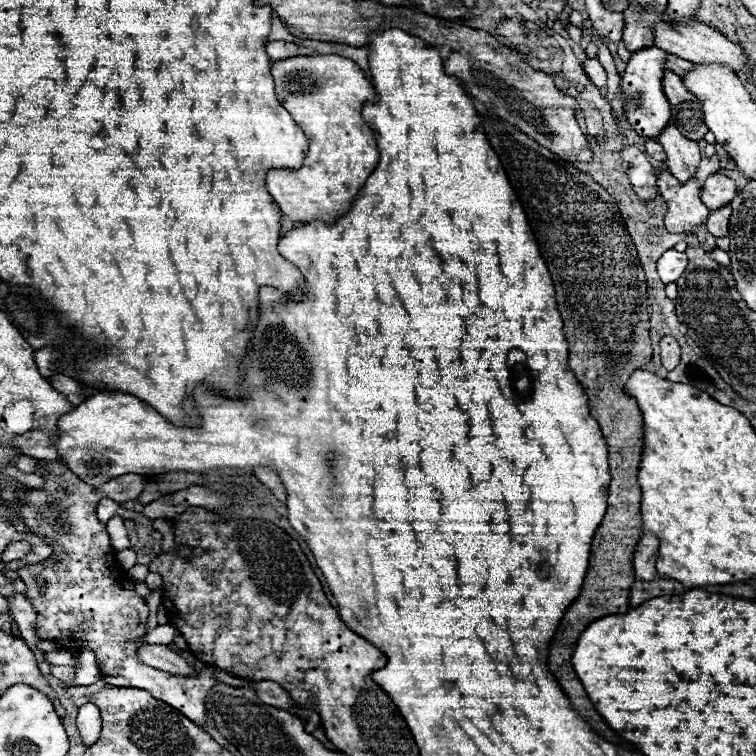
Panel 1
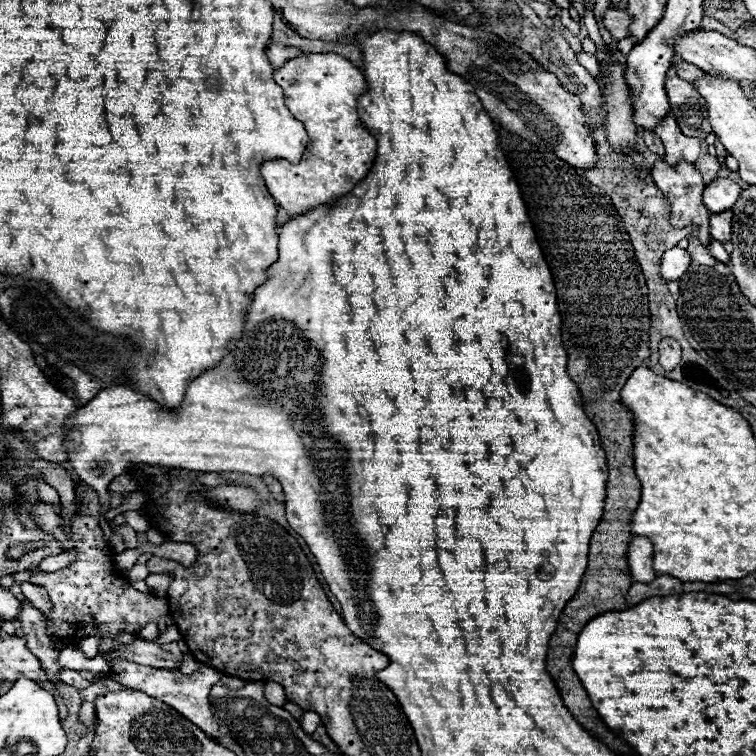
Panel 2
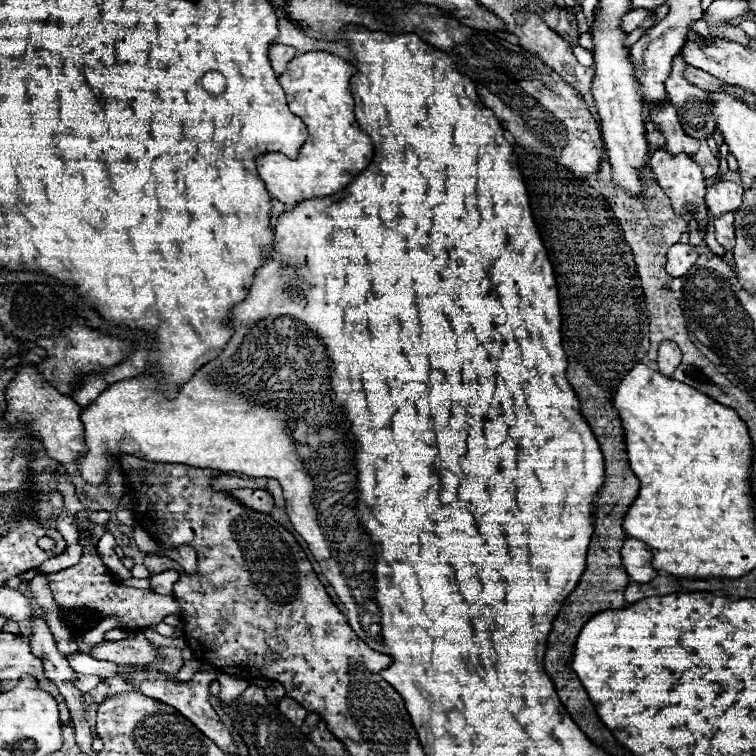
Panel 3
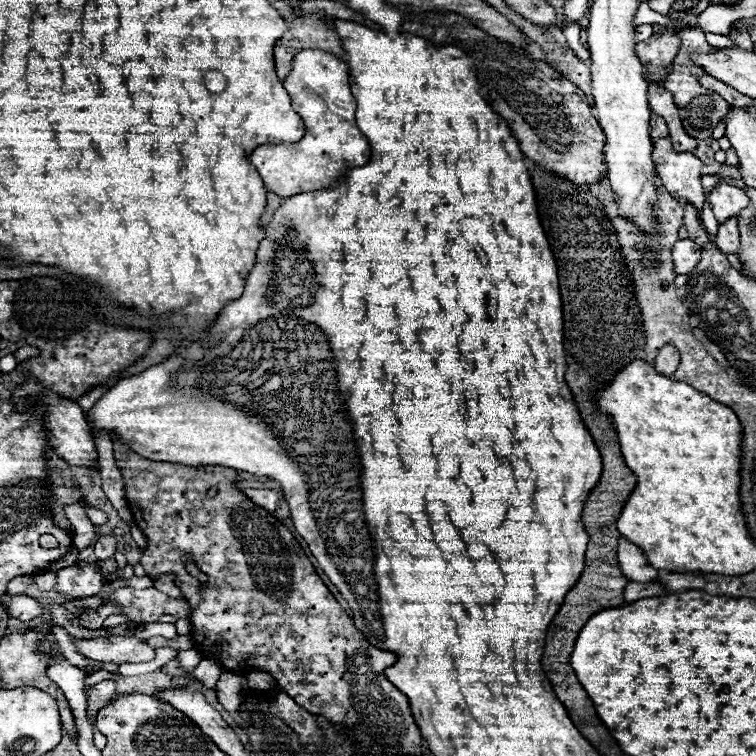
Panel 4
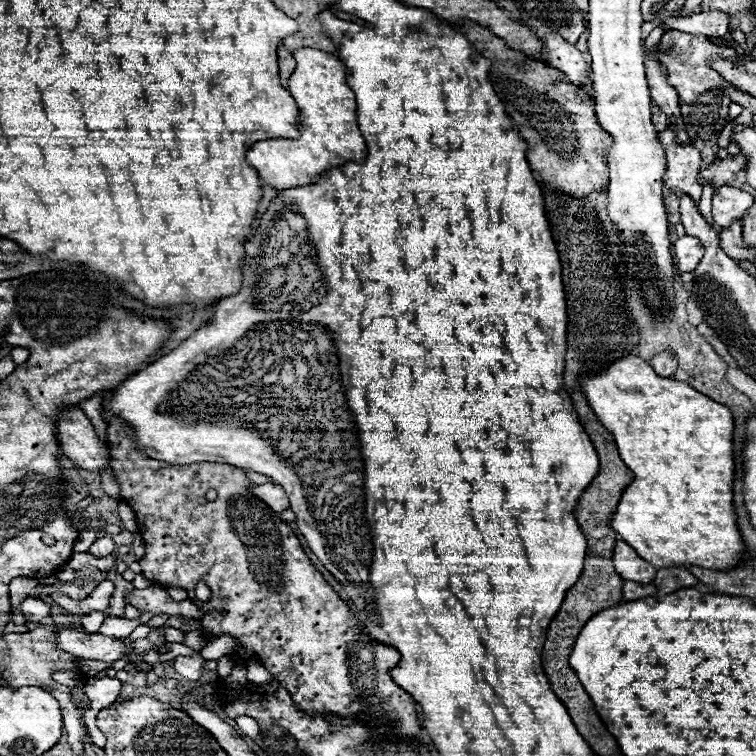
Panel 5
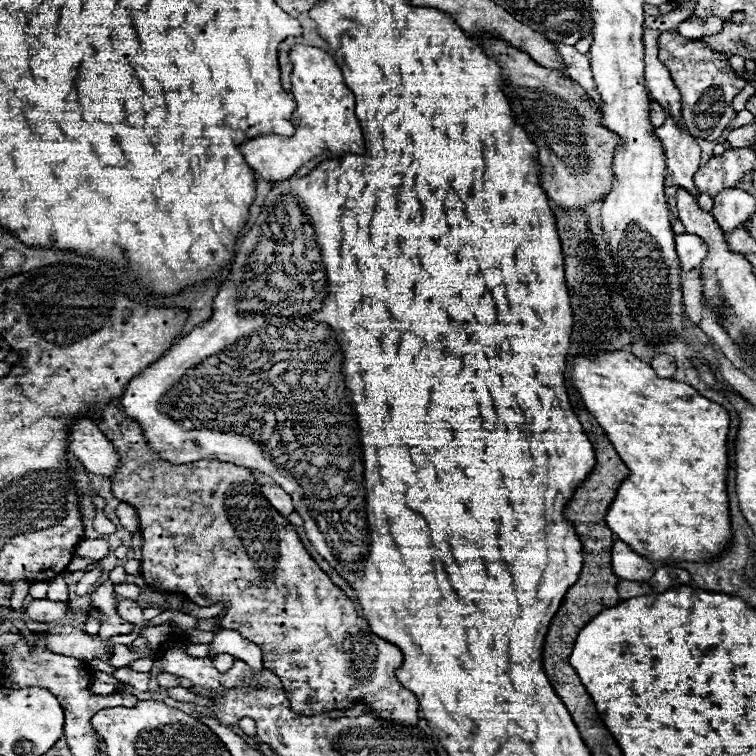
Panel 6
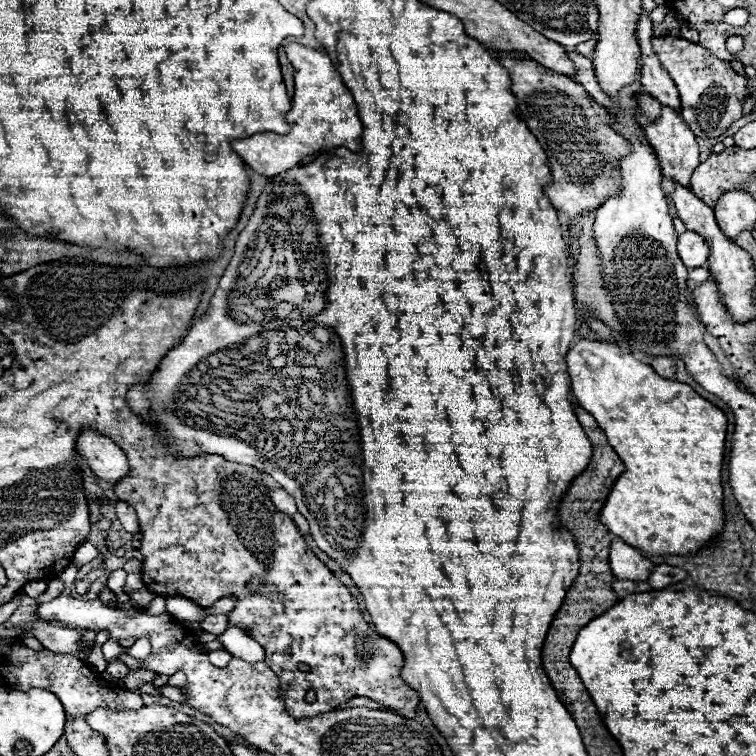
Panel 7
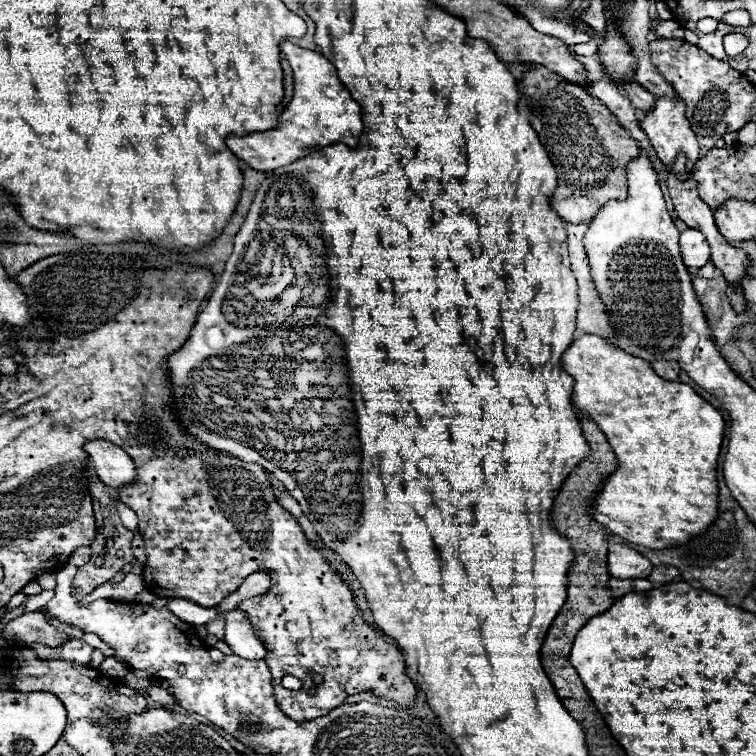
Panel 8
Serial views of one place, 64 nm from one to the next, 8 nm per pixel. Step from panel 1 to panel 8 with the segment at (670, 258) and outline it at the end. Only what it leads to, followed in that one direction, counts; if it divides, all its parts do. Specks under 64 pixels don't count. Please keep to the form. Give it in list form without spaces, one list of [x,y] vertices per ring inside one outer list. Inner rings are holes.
[[[684,230],[680,234],[680,254],[688,268],[698,270],[710,260],[710,246],[698,230]]]

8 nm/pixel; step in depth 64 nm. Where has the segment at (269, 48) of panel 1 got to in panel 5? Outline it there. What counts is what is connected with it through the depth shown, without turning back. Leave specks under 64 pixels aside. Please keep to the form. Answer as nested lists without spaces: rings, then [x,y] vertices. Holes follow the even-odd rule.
[[[284,46],[278,48],[278,64],[280,64],[280,80],[282,80],[282,86],[286,86],[288,84],[288,76],[294,70],[294,58],[292,58],[292,52],[286,50]]]

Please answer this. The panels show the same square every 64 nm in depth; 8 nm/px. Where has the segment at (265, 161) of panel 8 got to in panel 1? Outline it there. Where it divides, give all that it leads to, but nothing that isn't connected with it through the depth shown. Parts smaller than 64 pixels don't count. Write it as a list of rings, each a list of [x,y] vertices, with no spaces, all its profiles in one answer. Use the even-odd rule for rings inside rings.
[[[336,54],[292,56],[272,62],[272,76],[278,100],[304,130],[310,150],[300,170],[270,172],[266,188],[296,226],[312,220],[334,224],[352,208],[356,194],[378,164],[374,132],[362,120],[362,108],[376,100],[376,90],[352,60]],[[304,78],[312,78],[310,88],[304,88]]]

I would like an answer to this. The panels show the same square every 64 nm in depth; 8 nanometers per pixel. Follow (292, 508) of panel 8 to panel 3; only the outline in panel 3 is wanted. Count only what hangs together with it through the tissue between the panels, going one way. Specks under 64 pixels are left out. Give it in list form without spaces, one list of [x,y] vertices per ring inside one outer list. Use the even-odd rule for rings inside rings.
[[[238,488],[238,490],[228,490],[228,494],[238,500],[240,504],[258,510],[258,512],[270,512],[270,508],[274,506],[274,500],[268,492],[264,490],[252,490],[252,488]]]

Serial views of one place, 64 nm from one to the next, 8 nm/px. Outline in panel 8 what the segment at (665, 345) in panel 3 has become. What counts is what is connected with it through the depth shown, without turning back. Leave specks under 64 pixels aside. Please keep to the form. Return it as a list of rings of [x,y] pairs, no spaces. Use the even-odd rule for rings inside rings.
[[[658,360],[658,362],[652,362],[652,368],[656,370],[656,374],[664,380],[678,380],[678,372],[680,372],[680,366],[676,362],[668,362],[668,360]]]

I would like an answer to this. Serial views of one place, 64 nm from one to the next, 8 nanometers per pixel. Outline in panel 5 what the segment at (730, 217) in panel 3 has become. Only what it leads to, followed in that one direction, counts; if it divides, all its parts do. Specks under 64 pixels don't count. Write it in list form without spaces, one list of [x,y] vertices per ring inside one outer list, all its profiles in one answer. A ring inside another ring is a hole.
[[[734,222],[728,228],[720,230],[720,248],[734,260],[754,262],[754,252],[748,250],[742,242],[742,224]]]

